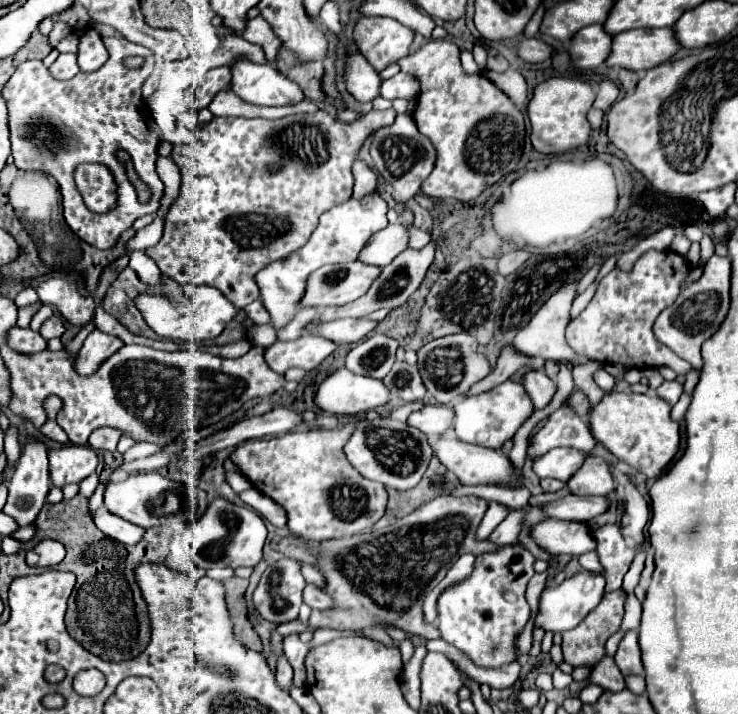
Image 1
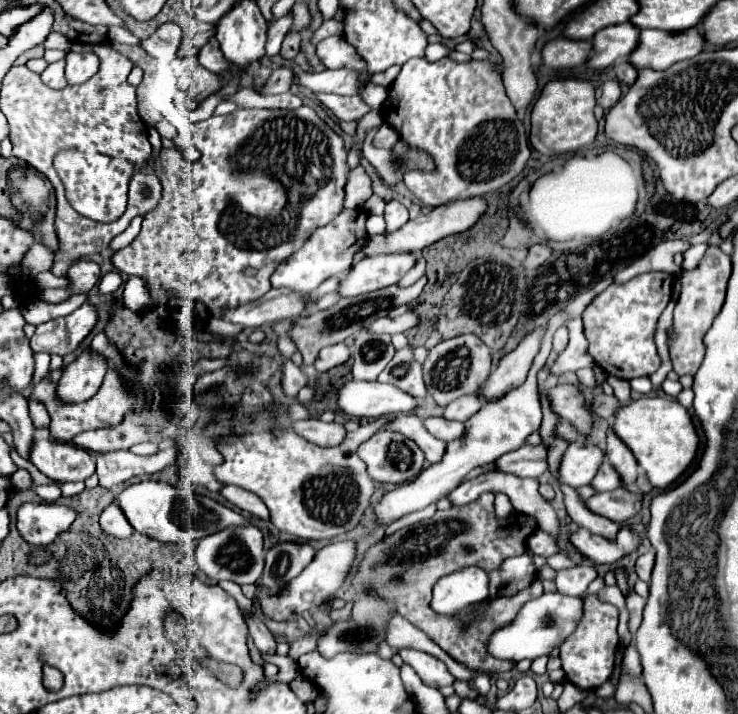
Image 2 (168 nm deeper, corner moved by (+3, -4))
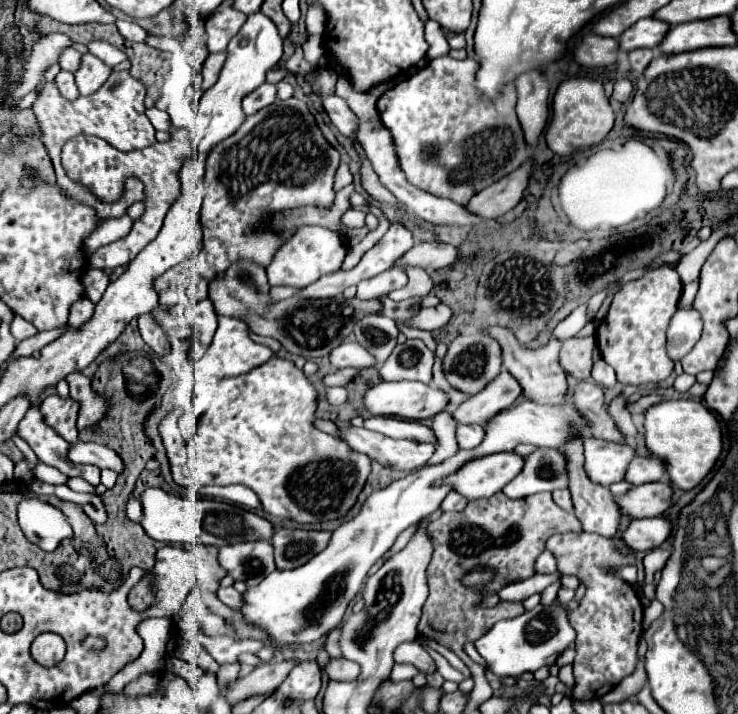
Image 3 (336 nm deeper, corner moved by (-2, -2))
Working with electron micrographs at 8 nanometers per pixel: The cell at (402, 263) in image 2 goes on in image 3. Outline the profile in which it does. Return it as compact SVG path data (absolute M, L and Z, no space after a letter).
M419 243L415 247L411 247L395 265L393 269L401 269L405 271L407 267L421 267L427 271L433 269L441 269L447 265L453 265L457 261L459 253L453 245L447 243Z

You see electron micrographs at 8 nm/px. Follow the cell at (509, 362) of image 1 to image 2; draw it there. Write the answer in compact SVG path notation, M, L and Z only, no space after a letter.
M478 393L464 395L464 397L452 401L450 405L446 405L442 417L444 419L454 419L454 421L466 421L466 419L470 419L470 415L474 415L482 407L482 403L484 401Z

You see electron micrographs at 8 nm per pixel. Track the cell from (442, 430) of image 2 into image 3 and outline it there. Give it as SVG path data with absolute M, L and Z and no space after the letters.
M457 425L457 443L461 449L473 449L483 441L483 427L481 425Z

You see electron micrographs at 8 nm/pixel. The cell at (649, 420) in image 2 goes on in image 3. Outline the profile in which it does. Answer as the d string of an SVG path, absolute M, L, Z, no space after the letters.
M671 399L651 405L643 413L643 429L645 429L645 445L647 451L665 463L665 471L669 473L669 481L689 491L697 487L703 477L711 471L715 459L721 453L721 427L715 415L695 399Z

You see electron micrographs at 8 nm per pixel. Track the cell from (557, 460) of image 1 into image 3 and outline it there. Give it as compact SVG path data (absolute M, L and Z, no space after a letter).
M585 437L585 473L597 485L609 487L621 481L631 457L635 457L635 449L629 445Z

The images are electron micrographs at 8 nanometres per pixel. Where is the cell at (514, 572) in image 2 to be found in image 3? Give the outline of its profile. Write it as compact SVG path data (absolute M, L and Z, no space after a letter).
M543 551L537 561L535 561L535 571L539 573L555 573L557 571L557 563L555 563L555 557L549 553L549 551Z

